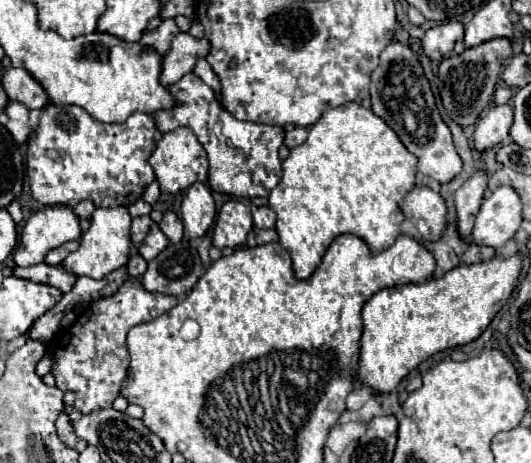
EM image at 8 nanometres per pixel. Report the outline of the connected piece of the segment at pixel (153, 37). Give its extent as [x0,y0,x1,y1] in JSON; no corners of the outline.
[139,20,179,56]

